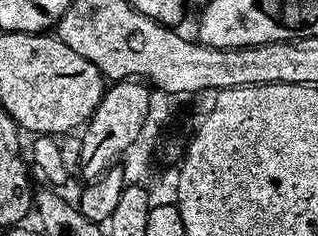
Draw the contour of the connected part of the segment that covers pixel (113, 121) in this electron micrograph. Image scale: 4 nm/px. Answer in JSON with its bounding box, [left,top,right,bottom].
[79,80,152,180]

